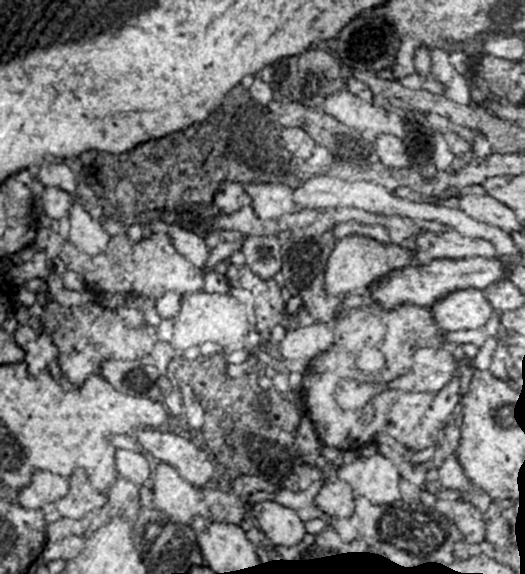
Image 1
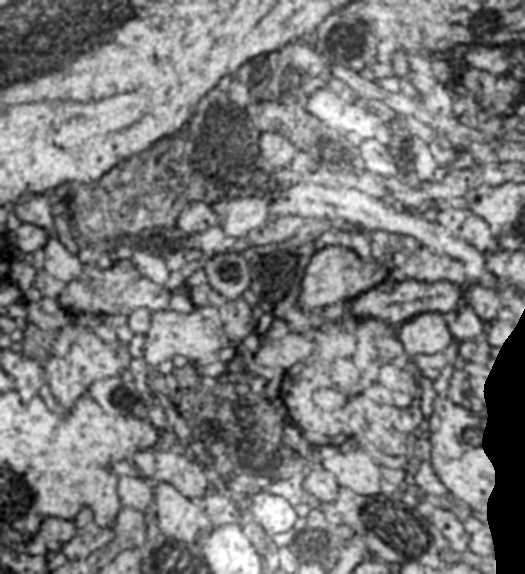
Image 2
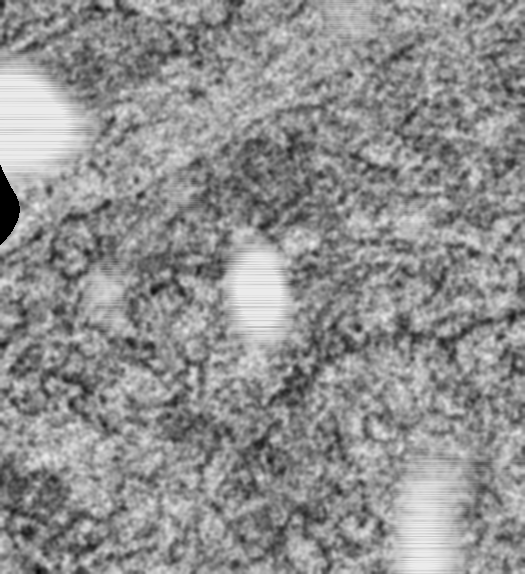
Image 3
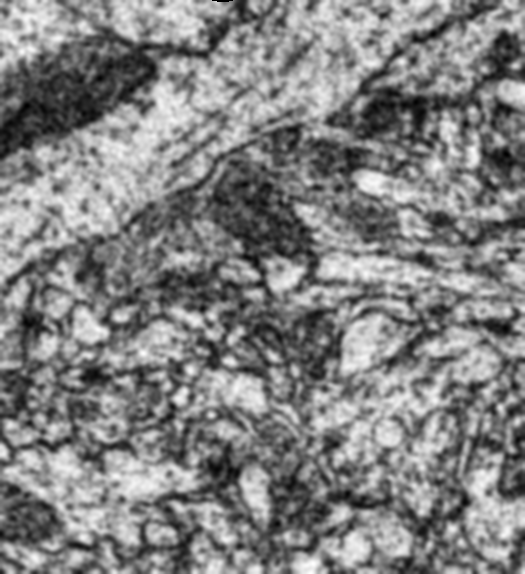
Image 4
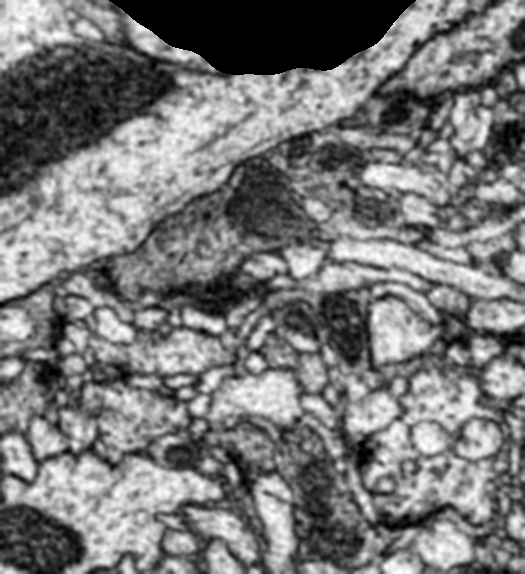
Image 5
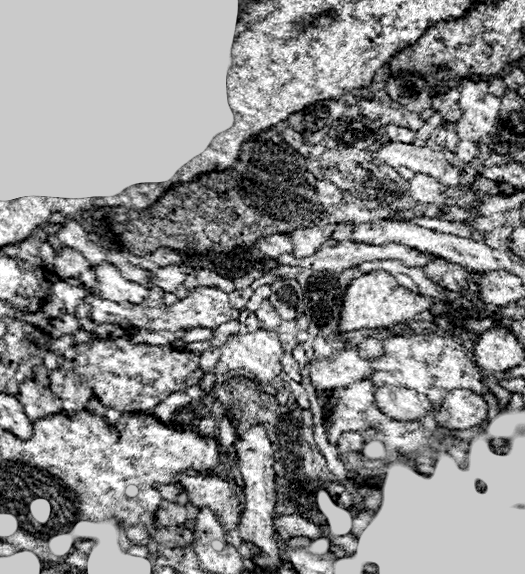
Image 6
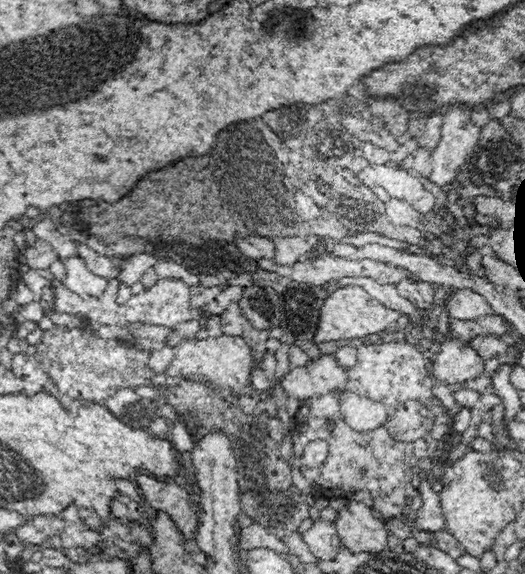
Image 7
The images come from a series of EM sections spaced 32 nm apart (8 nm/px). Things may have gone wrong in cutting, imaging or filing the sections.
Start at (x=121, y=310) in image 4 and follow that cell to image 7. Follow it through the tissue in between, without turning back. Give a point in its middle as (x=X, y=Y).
(x=134, y=268)

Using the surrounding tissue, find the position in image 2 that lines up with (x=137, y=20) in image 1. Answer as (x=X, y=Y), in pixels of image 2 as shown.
(x=114, y=36)

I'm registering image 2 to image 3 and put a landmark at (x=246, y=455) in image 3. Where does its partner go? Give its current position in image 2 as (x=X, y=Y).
(x=198, y=430)

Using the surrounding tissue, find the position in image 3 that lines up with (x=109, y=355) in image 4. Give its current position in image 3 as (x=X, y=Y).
(x=122, y=321)

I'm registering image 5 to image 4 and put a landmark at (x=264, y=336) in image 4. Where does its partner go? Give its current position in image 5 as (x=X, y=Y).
(x=292, y=322)

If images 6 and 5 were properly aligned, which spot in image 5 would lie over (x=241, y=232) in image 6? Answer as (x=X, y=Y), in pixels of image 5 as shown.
(x=225, y=255)

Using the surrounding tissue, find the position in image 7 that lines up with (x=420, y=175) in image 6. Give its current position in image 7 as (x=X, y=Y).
(x=394, y=199)

